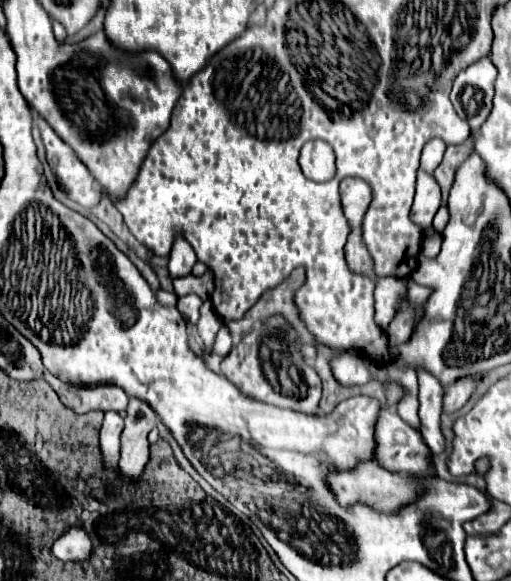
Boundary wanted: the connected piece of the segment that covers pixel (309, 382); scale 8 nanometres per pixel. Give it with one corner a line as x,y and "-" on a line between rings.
271,317
269,321
255,325
255,329
221,361
221,373
251,399
309,415
319,413
321,379
301,357
297,335
283,317

